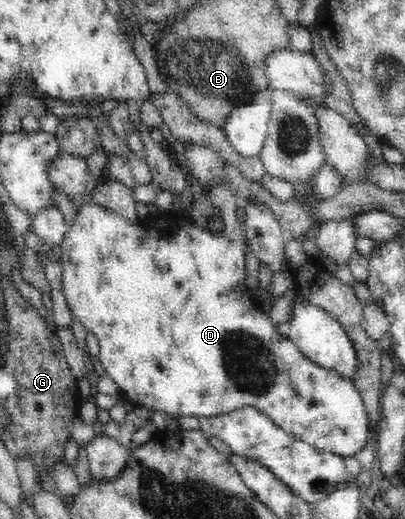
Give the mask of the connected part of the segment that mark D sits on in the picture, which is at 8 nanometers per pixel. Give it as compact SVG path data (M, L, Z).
M205 186L200 192L192 192L192 204L189 211L198 204L198 199L206 197L211 204L220 211L224 219L224 230L219 233L212 233L202 227L180 228L176 236L172 236L168 230L168 224L164 224L164 218L158 218L158 228L154 232L154 218L146 218L140 224L132 225L122 216L113 211L104 209L90 202L89 205L80 205L80 212L74 218L69 231L62 241L61 258L62 263L62 293L68 301L71 313L86 328L88 333L94 334L99 340L99 361L105 372L113 379L119 388L120 395L133 405L145 406L155 411L160 411L172 416L197 416L198 418L212 418L222 416L236 410L237 408L254 407L269 416L274 424L287 434L296 439L310 444L321 453L332 453L341 457L355 456L356 452L364 446L369 436L368 415L355 384L332 369L324 369L304 356L304 353L290 342L285 331L277 327L269 319L269 315L263 311L263 303L250 293L246 283L246 243L244 243L245 225L238 220L236 210L240 204L228 186Z

